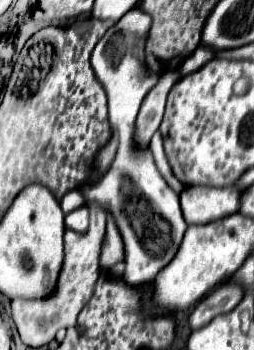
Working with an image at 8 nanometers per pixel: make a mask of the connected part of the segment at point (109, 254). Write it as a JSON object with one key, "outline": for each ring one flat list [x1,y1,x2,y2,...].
{"outline":[[107,217,107,239,101,251,101,267,103,269,111,269,117,261,123,259,123,243,121,243,121,235,113,223,113,217]]}

